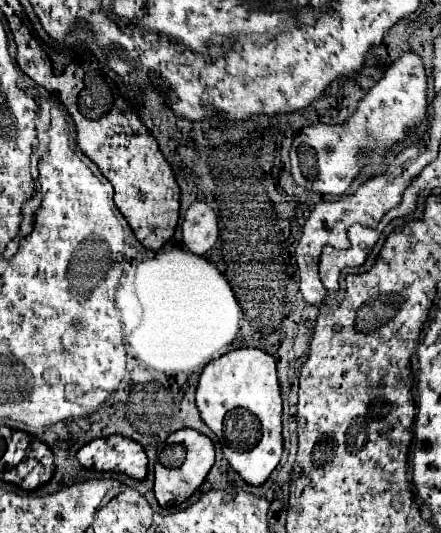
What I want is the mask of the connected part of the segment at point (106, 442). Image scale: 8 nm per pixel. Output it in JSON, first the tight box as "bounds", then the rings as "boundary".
{"bounds":[78,436,148,480],"boundary":[[[124,436],[92,440],[80,448],[78,462],[88,470],[122,472],[136,480],[144,480],[148,474],[148,458],[144,448]]]}

